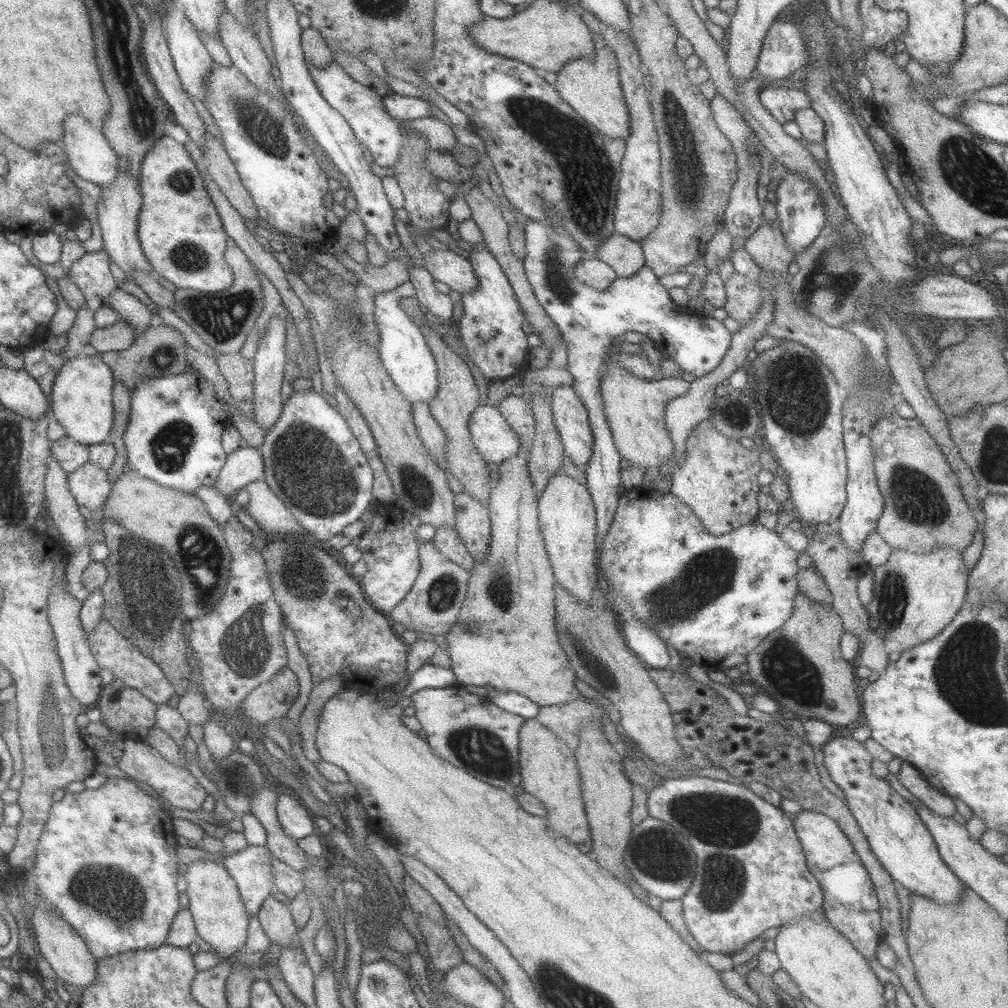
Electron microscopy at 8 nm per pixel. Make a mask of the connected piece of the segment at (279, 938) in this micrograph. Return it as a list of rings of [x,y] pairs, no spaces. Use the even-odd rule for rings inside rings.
[[[271,895],[264,900],[258,916],[261,927],[276,950],[291,946],[296,939],[298,928],[289,903],[278,901]]]

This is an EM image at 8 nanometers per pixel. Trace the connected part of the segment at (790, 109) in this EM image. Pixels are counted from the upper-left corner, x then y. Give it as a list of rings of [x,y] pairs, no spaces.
[[[784,86],[766,87],[760,91],[762,106],[780,124],[793,120],[795,111],[809,107],[809,96],[803,90]]]

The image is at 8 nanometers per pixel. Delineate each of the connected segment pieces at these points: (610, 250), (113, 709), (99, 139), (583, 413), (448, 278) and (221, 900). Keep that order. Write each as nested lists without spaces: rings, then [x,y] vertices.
[[[616,231],[597,248],[595,256],[610,265],[618,278],[632,277],[646,264],[641,243]]]
[[[116,678],[103,686],[96,707],[110,729],[120,730],[124,737],[137,741],[146,740],[157,719],[158,705]]]
[[[68,114],[68,118],[65,118],[63,122],[63,135],[60,144],[64,153],[68,155],[70,167],[80,178],[100,187],[104,184],[112,184],[118,178],[120,157],[112,149],[100,127],[92,124],[87,118],[79,114]]]
[[[568,385],[550,389],[549,399],[565,456],[571,458],[574,465],[586,467],[593,453],[593,436],[586,405]]]
[[[423,248],[424,268],[430,275],[440,283],[446,284],[451,290],[468,294],[476,290],[478,279],[473,269],[472,263],[454,253],[450,249],[436,250],[433,248]]]
[[[211,860],[196,861],[188,864],[185,874],[190,910],[197,934],[212,946],[211,950],[219,958],[234,960],[239,949],[247,943],[249,916],[244,908],[237,882],[230,876],[221,862]]]

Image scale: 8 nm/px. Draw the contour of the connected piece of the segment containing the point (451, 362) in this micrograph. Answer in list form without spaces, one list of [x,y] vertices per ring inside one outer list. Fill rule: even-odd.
[[[426,323],[420,324],[422,334],[434,355],[437,364],[437,384],[436,394],[427,402],[432,418],[440,424],[444,430],[447,444],[447,461],[450,474],[460,480],[464,491],[471,494],[474,498],[483,502],[487,508],[487,498],[493,488],[494,482],[489,479],[488,461],[484,460],[477,448],[473,445],[470,428],[470,415],[475,408],[480,406],[480,390],[476,385],[476,378],[472,375],[468,363],[448,347],[448,343],[442,339],[443,336],[433,330]]]

